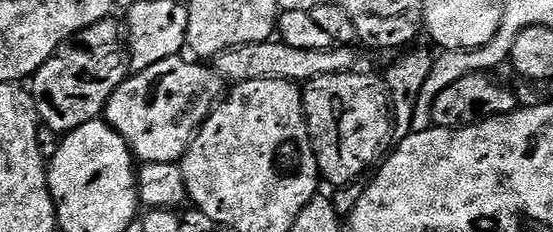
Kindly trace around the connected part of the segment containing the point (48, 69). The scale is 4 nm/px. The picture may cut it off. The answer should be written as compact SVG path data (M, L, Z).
M101 20L79 30L59 46L54 56L50 56L30 79L28 90L35 100L36 113L40 116L50 114L58 136L97 121L110 96L126 79L126 46L122 41L122 30L108 21Z

